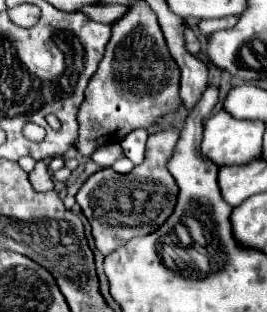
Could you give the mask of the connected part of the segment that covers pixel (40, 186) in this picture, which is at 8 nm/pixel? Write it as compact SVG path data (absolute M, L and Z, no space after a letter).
M37 162L37 164L35 164L35 170L29 174L29 180L31 180L35 192L49 192L49 190L53 190L53 186L55 186L45 162Z

